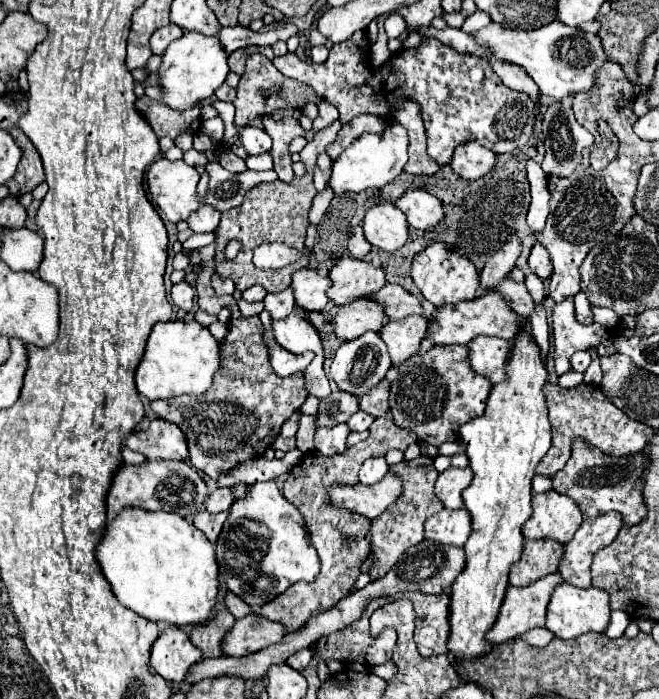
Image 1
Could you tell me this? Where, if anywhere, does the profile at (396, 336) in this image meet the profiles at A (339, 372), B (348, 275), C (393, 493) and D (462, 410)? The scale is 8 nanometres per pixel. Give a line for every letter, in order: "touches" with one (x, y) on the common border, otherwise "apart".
A: touches (386, 347)
B: apart
C: apart
D: touches (406, 360)

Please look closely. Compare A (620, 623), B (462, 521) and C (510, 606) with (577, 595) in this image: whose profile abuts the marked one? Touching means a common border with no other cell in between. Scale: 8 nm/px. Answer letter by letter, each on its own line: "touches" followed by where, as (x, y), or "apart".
A: touches (608, 622)
B: apart
C: touches (548, 601)

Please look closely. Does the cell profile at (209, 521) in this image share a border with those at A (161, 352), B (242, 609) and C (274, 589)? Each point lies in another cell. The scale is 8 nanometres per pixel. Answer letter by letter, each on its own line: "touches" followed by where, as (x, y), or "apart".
A: apart
B: apart
C: touches (221, 527)

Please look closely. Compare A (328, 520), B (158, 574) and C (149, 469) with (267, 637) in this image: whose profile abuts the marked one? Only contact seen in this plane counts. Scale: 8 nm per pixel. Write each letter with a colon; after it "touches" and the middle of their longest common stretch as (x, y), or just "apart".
A: touches (270, 619)
B: apart
C: apart

